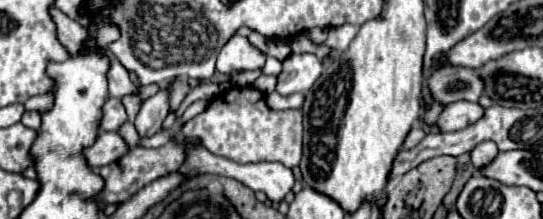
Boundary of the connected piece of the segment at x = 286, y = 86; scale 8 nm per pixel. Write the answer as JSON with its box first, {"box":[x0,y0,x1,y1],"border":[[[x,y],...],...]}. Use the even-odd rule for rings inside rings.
{"box":[277,53,323,97],"border":[[[311,53],[289,55],[283,61],[283,71],[277,75],[277,93],[287,97],[293,93],[309,91],[311,85],[321,75],[321,71],[323,71],[321,59],[317,59]]]}

